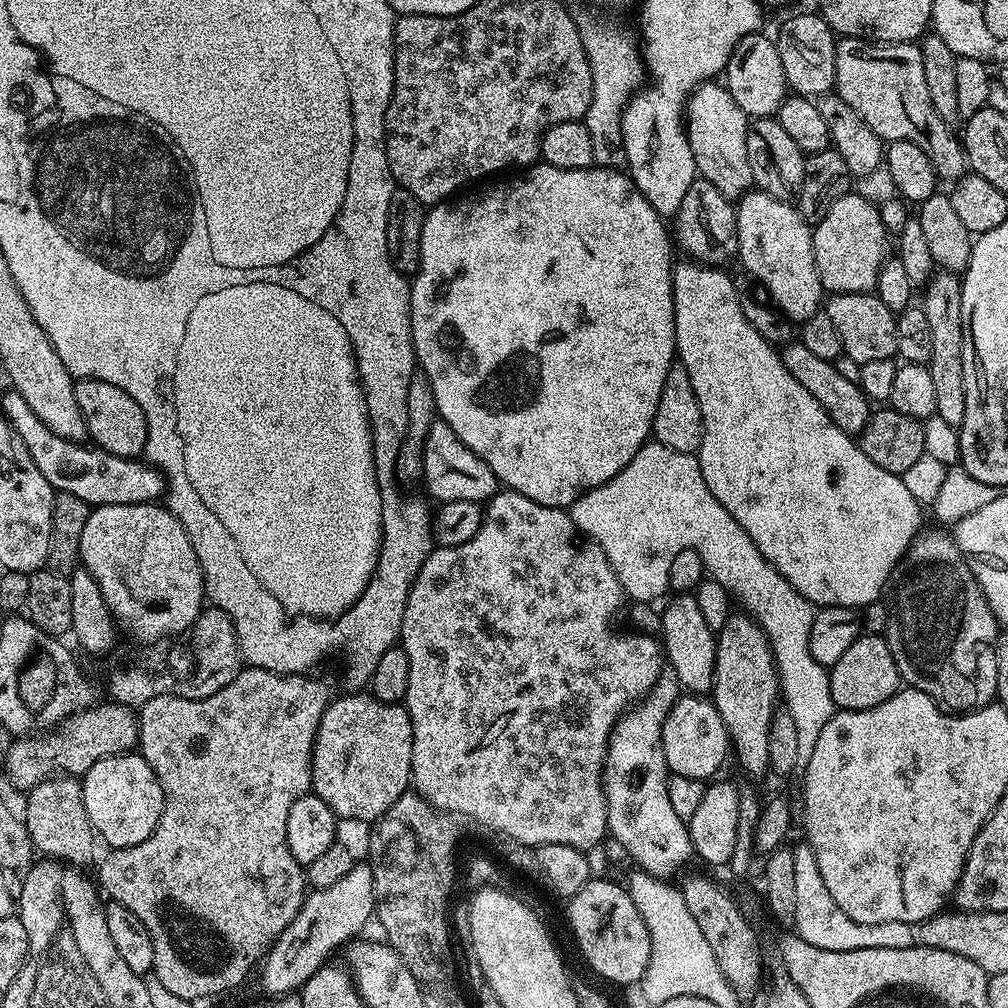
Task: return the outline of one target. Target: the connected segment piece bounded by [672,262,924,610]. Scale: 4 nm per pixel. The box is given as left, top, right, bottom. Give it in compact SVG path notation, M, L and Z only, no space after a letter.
M699 262L687 263L677 263L672 270L672 305L676 311L676 356L678 363L686 366L686 374L690 374L694 394L702 410L704 433L698 459L702 478L706 478L706 486L710 486L710 494L714 494L714 498L718 498L718 502L726 506L730 518L734 518L734 522L738 522L738 526L742 526L742 530L750 534L754 546L762 550L766 562L770 562L770 566L774 566L774 570L778 570L778 574L782 574L782 578L786 578L786 582L790 582L790 586L794 586L798 594L806 596L811 604L826 608L857 610L863 609L865 604L873 604L875 600L881 599L882 593L889 587L896 563L906 554L913 540L921 535L920 523L924 520L923 514L920 513L922 505L913 494L910 494L897 473L882 470L882 466L870 462L870 458L866 458L859 443L849 433L834 426L834 422L830 422L830 414L822 410L818 398L814 398L814 394L809 394L790 375L790 370L786 370L779 351L768 344L766 338L762 338L762 334L758 334L758 330L750 326L750 322L746 322L740 305L741 293L736 292L736 284L724 273L725 269Z

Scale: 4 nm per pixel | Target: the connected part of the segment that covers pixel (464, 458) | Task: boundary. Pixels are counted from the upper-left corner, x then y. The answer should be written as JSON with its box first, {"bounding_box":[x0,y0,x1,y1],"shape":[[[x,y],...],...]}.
{"bounding_box":[422,419,498,504],"shape":[[[437,419],[434,426],[430,426],[430,434],[424,443],[424,470],[422,473],[423,487],[428,487],[430,495],[436,502],[474,502],[480,504],[487,502],[496,495],[498,481],[494,470],[450,430],[450,426],[444,420]]]}

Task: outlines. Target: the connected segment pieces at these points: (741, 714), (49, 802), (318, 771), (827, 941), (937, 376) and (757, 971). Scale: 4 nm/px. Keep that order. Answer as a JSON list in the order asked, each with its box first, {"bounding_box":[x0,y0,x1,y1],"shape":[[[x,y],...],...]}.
[{"bounding_box":[710,614,782,776],"shape":[[[747,614],[729,616],[726,626],[722,626],[716,637],[714,682],[710,699],[718,714],[722,714],[734,760],[736,756],[737,762],[752,776],[767,773],[772,719],[782,700],[780,676],[776,673],[776,659],[772,656],[766,634]]]},{"bounding_box":[22,776,98,866],"shape":[[[55,776],[39,781],[27,796],[22,819],[35,851],[73,866],[90,863],[98,837],[86,814],[83,783],[77,777]]]},{"bounding_box":[311,694,412,821],"shape":[[[348,694],[329,703],[318,726],[316,741],[312,747],[312,786],[311,791],[341,821],[379,820],[400,795],[409,791],[412,779],[412,723],[410,714],[403,703],[387,704],[371,694]]]},{"bounding_box":[794,842,916,952],"shape":[[[800,842],[800,845],[795,845],[794,848],[794,895],[798,898],[798,906],[794,909],[794,932],[806,942],[810,942],[810,946],[845,952],[867,948],[906,950],[916,944],[913,925],[906,922],[863,924],[854,922],[850,914],[842,914],[838,902],[834,902],[834,897],[830,895],[830,890],[826,890],[826,882],[818,870],[818,858],[814,858],[814,850],[806,842]]]},{"bounding_box":[922,271,966,429],"shape":[[[937,271],[923,285],[924,301],[922,307],[926,319],[930,321],[931,353],[930,362],[927,364],[930,370],[930,378],[934,378],[934,406],[936,415],[942,418],[942,422],[950,422],[950,426],[959,429],[966,414],[966,386],[964,385],[964,371],[962,370],[962,302],[960,301],[961,277],[954,272]]]},{"bounding_box":[679,876,766,998],"shape":[[[688,876],[684,884],[679,885],[679,890],[694,922],[698,922],[702,934],[706,934],[706,943],[710,945],[714,958],[718,958],[722,974],[726,974],[737,996],[747,998],[754,995],[760,979],[763,976],[765,979],[766,968],[764,972],[764,960],[760,957],[760,946],[751,922],[744,917],[735,900],[708,876]]]}]

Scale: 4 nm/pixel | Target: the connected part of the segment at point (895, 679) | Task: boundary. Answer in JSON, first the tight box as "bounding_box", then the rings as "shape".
{"bounding_box":[829,634,902,710],"shape":[[[861,634],[857,640],[838,658],[838,662],[829,671],[830,694],[834,698],[837,709],[870,710],[882,702],[886,702],[899,692],[902,687],[900,671],[894,662],[894,654],[890,654],[890,646],[884,636]]]}

